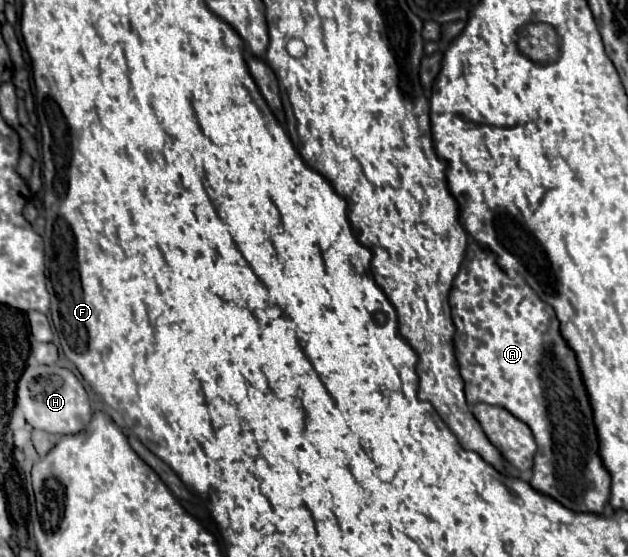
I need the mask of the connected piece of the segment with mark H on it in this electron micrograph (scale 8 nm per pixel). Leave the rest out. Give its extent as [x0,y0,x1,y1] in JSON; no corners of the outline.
[16,363,92,435]

